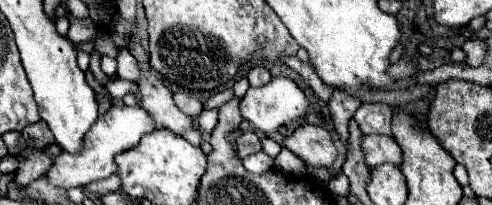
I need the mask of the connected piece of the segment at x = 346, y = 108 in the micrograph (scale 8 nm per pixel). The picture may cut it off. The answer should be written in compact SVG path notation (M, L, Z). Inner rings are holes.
M335 90L331 100L329 100L329 112L331 112L331 118L333 118L333 124L335 124L335 130L341 138L341 142L345 144L345 148L349 148L349 132L347 132L347 122L349 118L353 118L355 110L359 108L361 100L355 98L355 96L349 96L341 90Z

